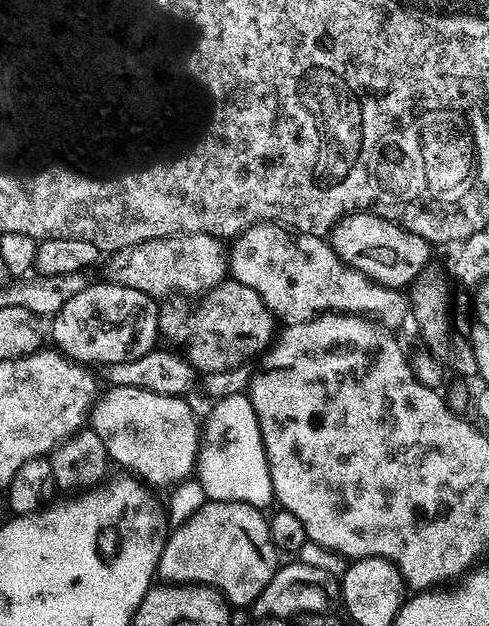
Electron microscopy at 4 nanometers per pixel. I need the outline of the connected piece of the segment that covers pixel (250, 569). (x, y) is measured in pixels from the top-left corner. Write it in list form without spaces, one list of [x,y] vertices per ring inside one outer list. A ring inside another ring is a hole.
[[[208,499],[185,523],[171,528],[170,534],[164,540],[156,573],[168,585],[212,587],[223,595],[233,608],[248,609],[258,597],[258,593],[262,593],[262,589],[270,585],[270,577],[274,577],[278,566],[276,557],[278,557],[278,550],[271,540],[268,519],[261,508],[238,501]]]

